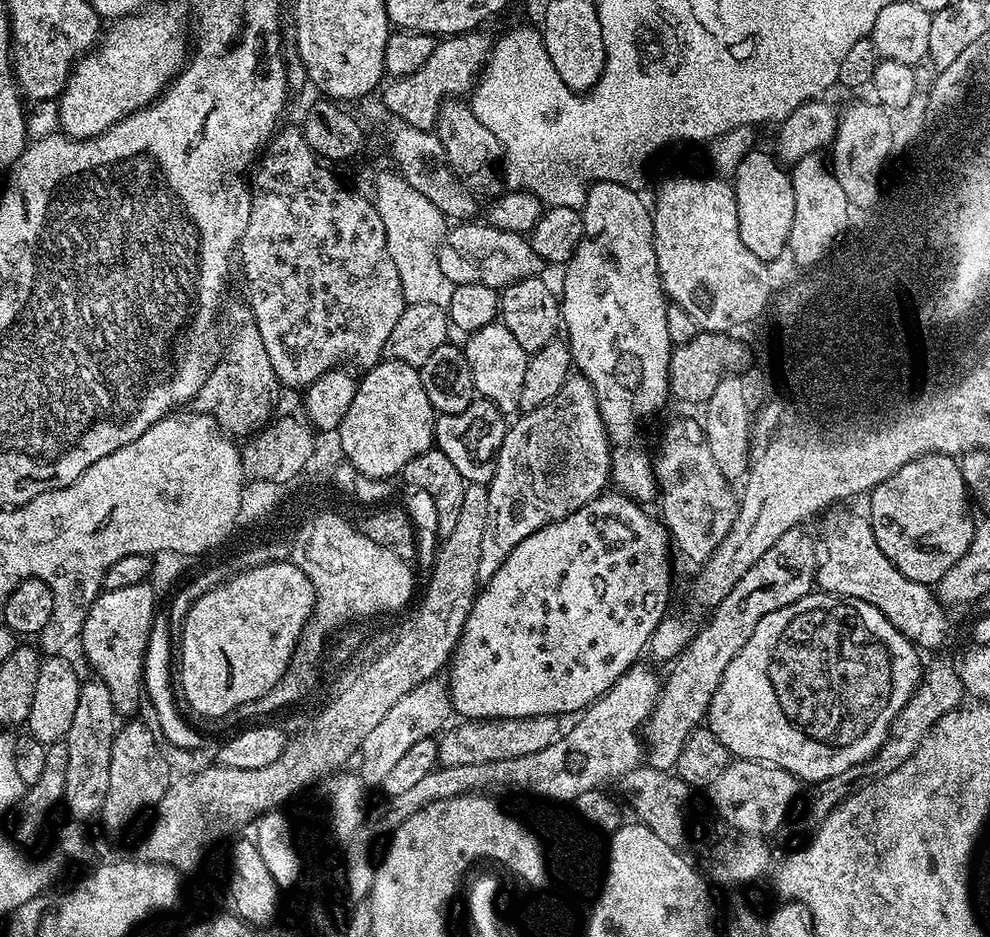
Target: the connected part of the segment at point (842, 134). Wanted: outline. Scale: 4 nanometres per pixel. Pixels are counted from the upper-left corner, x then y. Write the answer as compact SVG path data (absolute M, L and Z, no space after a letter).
M871 103L852 104L842 112L836 125L836 139L830 145L830 171L853 209L868 208L879 198L880 171L888 156L893 155L888 109L879 103Z

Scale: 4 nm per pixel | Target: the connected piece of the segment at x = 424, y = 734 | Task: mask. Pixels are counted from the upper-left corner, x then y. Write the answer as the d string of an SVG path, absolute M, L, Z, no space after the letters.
M434 675L408 691L367 735L368 757L358 768L358 775L363 783L368 786L383 785L386 774L397 765L398 760L419 740L432 738L441 733L449 725L448 720L453 714L452 696L449 694L445 675Z

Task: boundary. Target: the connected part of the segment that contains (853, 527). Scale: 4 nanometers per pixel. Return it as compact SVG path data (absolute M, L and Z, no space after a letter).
M831 512L823 517L824 528L828 531L828 564L821 563L816 569L815 583L819 591L842 596L849 601L870 602L882 610L888 621L917 649L942 647L948 640L948 616L937 593L929 585L906 578L906 574L895 568L890 558L882 554L872 525L863 515Z

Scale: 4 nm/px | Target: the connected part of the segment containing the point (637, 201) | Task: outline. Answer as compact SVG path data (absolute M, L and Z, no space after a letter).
M597 180L589 187L582 209L584 233L563 269L562 324L566 332L568 328L566 343L572 352L575 371L590 382L604 429L608 431L611 483L631 500L645 502L657 495L658 485L653 457L648 456L646 449L636 445L636 435L640 432L640 419L654 415L670 400L668 367L674 341L670 338L666 316L669 301L660 280L658 258L654 254L652 213L640 195L637 189L627 188L618 182Z

